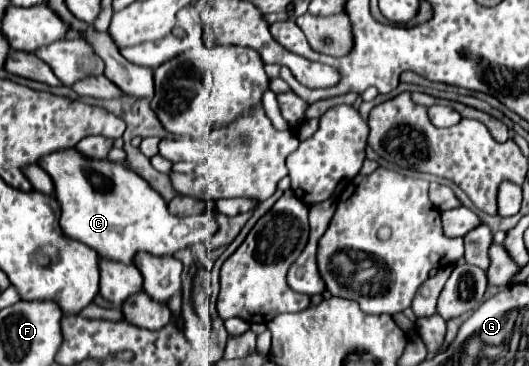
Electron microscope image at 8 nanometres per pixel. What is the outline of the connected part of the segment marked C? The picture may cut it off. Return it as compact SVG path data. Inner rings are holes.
M78 149L54 151L54 155L46 155L46 159L38 161L40 167L50 171L54 177L54 197L60 203L62 217L60 227L62 231L76 241L86 243L92 247L100 257L120 261L120 263L134 263L134 255L138 251L148 251L152 255L172 255L184 247L194 243L204 243L218 231L216 217L212 213L198 213L190 217L174 217L164 199L134 171L126 171L126 167L118 167L118 163L108 159L88 159Z

